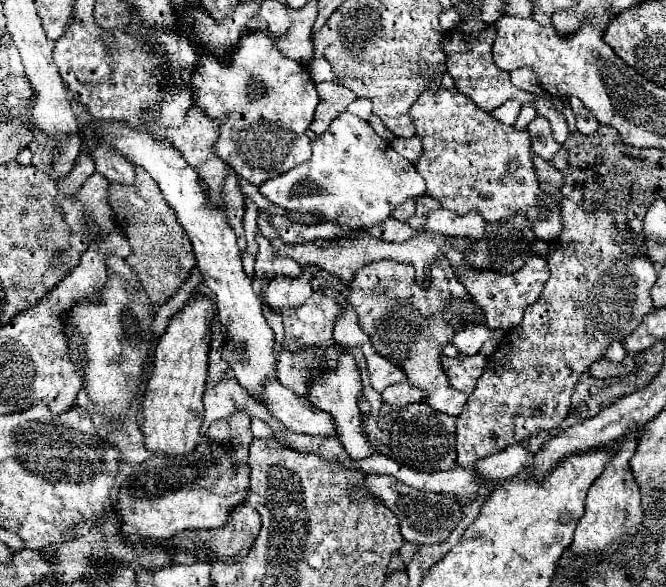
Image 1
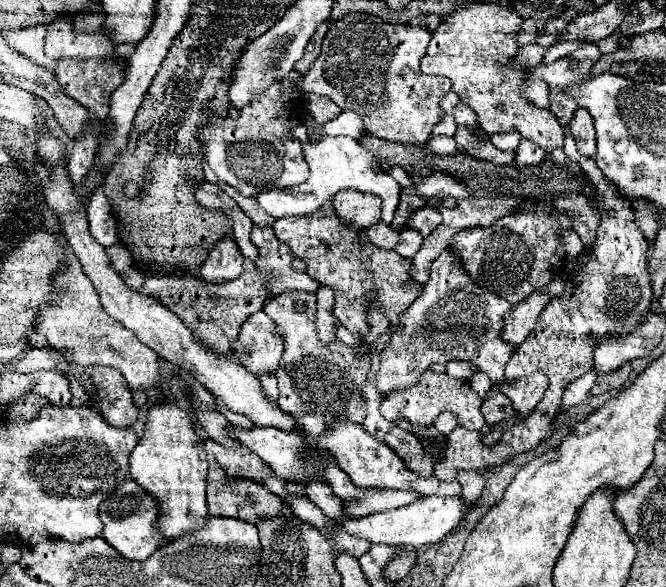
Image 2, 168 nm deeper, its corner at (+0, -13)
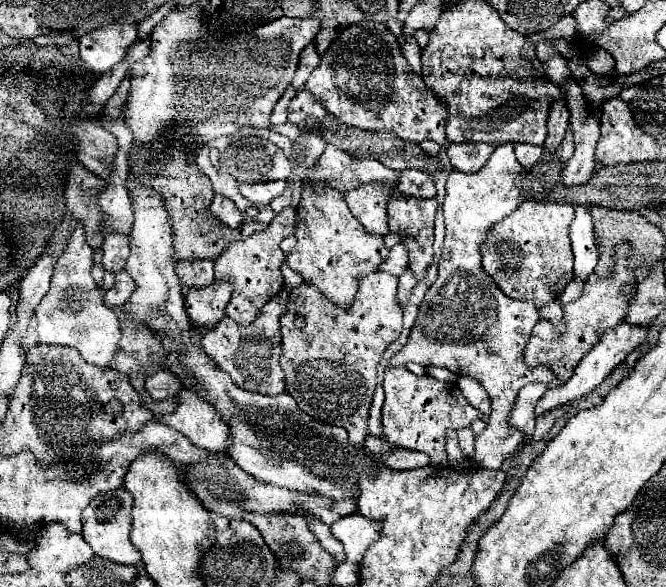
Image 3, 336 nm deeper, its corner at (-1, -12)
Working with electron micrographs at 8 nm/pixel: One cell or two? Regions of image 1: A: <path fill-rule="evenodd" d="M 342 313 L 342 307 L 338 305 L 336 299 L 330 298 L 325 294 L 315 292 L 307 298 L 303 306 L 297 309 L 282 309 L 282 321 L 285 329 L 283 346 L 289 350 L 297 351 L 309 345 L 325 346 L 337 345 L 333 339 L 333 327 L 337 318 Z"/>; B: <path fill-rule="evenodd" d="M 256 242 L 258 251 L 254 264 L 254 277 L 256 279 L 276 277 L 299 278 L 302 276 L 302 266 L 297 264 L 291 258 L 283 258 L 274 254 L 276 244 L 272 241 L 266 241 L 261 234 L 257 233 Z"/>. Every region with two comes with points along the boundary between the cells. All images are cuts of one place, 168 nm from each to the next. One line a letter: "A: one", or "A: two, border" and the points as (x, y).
A: one
B: one

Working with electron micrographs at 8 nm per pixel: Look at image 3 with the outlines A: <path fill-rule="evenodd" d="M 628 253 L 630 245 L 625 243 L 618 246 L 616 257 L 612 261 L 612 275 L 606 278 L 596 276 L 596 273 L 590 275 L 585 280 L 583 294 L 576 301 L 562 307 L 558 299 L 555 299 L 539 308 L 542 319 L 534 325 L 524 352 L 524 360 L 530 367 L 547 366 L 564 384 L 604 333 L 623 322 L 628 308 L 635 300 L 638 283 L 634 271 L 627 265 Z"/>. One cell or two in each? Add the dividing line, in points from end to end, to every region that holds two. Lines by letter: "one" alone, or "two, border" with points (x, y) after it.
A: two, border (563, 307), (562, 334), (559, 334), (545, 318), (542, 319)

